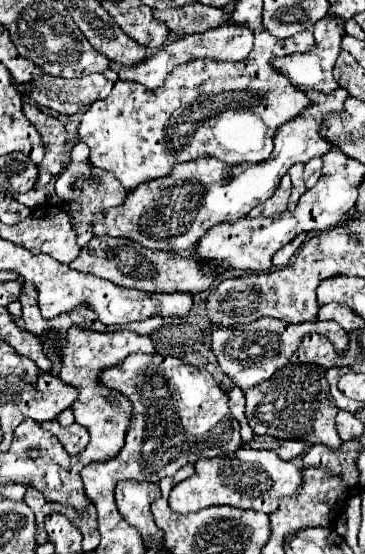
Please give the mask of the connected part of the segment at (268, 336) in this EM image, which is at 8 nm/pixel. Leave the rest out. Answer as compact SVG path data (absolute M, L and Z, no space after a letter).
M261 318L249 324L237 324L237 328L221 328L211 324L211 350L221 370L231 378L231 382L241 390L249 390L269 380L279 368L283 368L289 362L291 354L297 350L301 338L313 332L327 336L337 346L339 352L345 352L349 342L347 332L337 322L319 320L319 318L311 322L301 322L301 324L289 324L277 318Z

